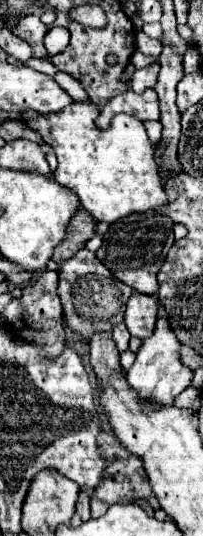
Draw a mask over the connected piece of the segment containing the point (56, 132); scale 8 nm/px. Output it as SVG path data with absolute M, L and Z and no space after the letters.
M74 103L62 113L38 117L38 113L26 113L22 119L28 127L38 131L42 139L54 147L58 157L58 169L54 179L74 191L82 207L104 223L114 223L134 213L146 213L156 207L168 205L162 179L158 177L158 165L154 159L156 145L148 139L142 121L132 115L116 115L112 129L96 129L94 119L98 107L88 103Z

